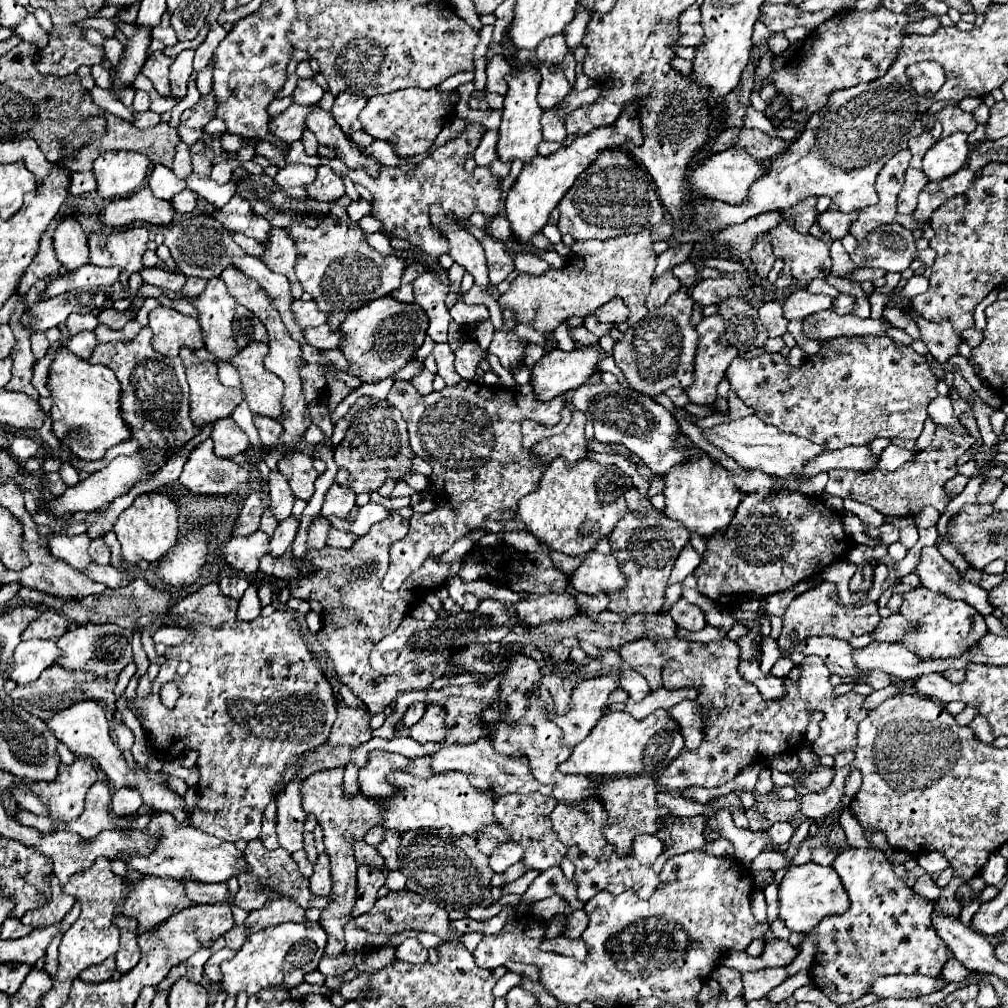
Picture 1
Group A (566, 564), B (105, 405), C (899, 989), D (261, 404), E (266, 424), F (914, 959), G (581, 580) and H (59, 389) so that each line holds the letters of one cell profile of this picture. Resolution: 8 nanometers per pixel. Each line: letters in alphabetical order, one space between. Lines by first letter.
A
B H
C
D
E
F
G

